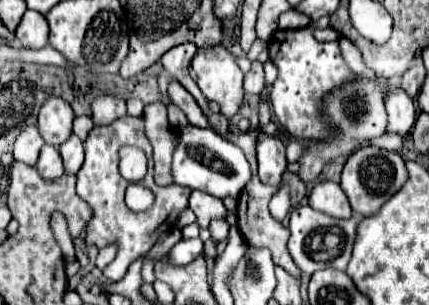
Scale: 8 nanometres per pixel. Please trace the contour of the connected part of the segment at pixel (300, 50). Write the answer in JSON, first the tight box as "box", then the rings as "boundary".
{"box":[269,27,357,141],"boundary":[[[313,27],[279,29],[269,39],[269,57],[279,71],[269,93],[271,109],[277,121],[287,129],[289,135],[303,141],[329,141],[331,135],[327,123],[323,123],[323,111],[319,111],[319,105],[323,103],[325,95],[333,93],[343,83],[355,81],[357,77],[341,55],[339,39],[331,43],[319,43],[313,37]]]}

